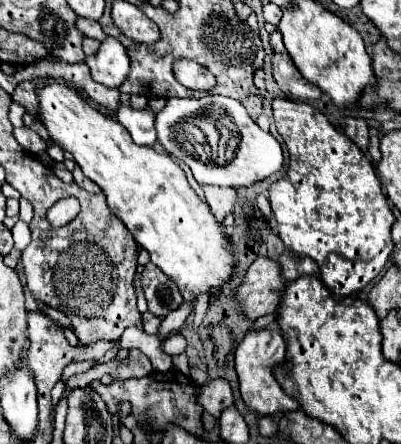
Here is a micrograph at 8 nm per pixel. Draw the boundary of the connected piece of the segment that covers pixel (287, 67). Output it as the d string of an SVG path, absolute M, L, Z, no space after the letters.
M278 29L274 33L270 33L270 45L274 49L274 57L272 57L272 75L278 83L278 87L282 89L282 93L288 99L296 99L296 101L308 101L308 99L320 99L320 89L310 85L308 81L304 81L304 77L298 73L296 65L292 63L284 43L282 43L282 35L278 33Z

